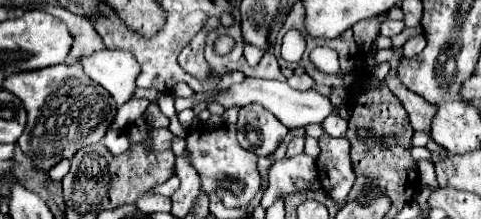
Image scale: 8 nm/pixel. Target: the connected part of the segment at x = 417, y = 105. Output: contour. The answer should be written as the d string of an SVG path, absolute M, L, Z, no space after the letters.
M395 69L389 71L389 75L385 77L385 83L397 95L397 99L401 101L401 105L405 107L405 111L409 115L409 121L411 121L411 127L415 131L425 131L425 133L431 135L431 121L433 121L433 115L437 113L435 107L431 103L427 103L425 99L421 99L419 95L415 95L413 91L409 91L399 81Z

